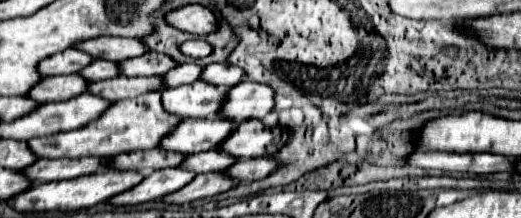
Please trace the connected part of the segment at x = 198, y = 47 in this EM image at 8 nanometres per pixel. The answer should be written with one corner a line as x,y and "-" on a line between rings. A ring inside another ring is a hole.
195,39
195,41
187,41
181,45
181,51
183,55
189,55
193,59
201,59
201,57
207,57
213,53
213,47
205,41
205,39

